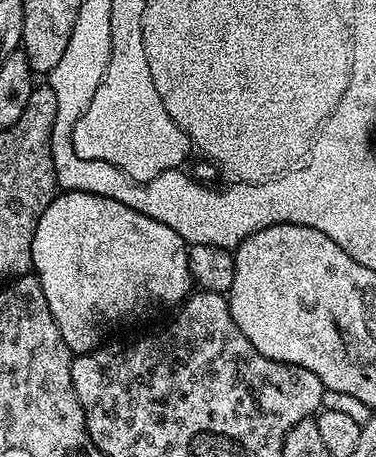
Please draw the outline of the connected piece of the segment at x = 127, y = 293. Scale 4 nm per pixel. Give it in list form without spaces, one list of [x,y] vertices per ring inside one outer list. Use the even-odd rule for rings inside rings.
[[[59,191],[55,195],[54,201],[44,210],[44,214],[40,214],[36,234],[32,238],[32,258],[34,259],[32,272],[33,275],[37,276],[40,286],[44,290],[44,298],[48,298],[48,310],[52,310],[52,318],[56,318],[60,334],[70,348],[71,353],[74,354],[93,352],[107,339],[105,336],[117,324],[132,319],[134,316],[134,300],[142,308],[150,308],[153,304],[163,304],[164,307],[173,309],[175,306],[181,305],[182,301],[192,291],[192,281],[188,270],[188,245],[185,240],[180,238],[180,234],[176,234],[176,230],[172,230],[169,226],[164,226],[164,222],[156,222],[156,218],[148,218],[144,214],[132,210],[132,206],[124,206],[124,202],[116,202],[116,198],[104,198],[100,194]]]

